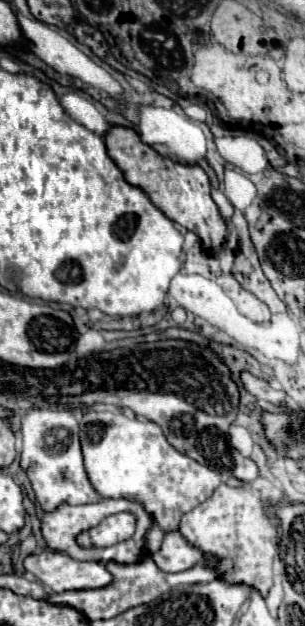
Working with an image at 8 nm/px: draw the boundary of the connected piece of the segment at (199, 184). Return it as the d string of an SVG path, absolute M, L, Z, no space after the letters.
M111 127L111 133L107 133L105 143L111 159L121 167L125 179L131 185L135 183L137 187L141 187L149 195L153 205L159 207L171 221L193 231L199 237L203 251L207 251L209 255L219 253L219 249L223 247L223 237L229 237L229 229L215 201L211 199L209 177L199 165L177 163L157 153L153 147L141 141L135 129L129 127Z

